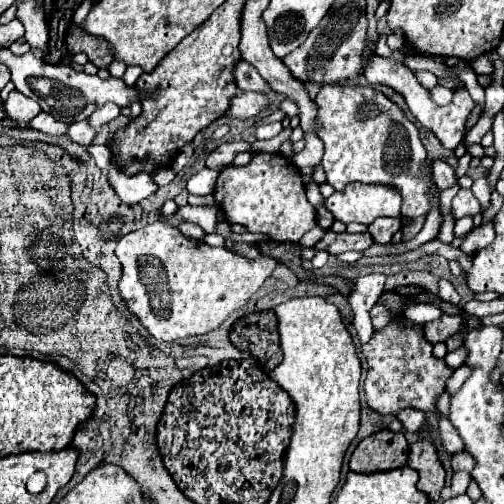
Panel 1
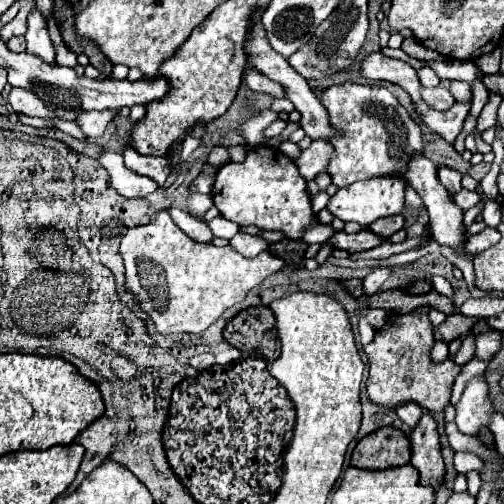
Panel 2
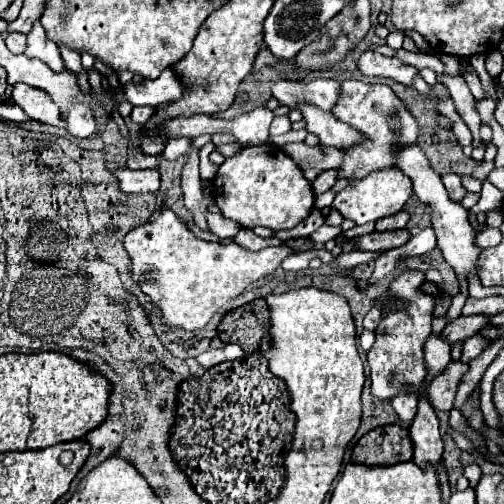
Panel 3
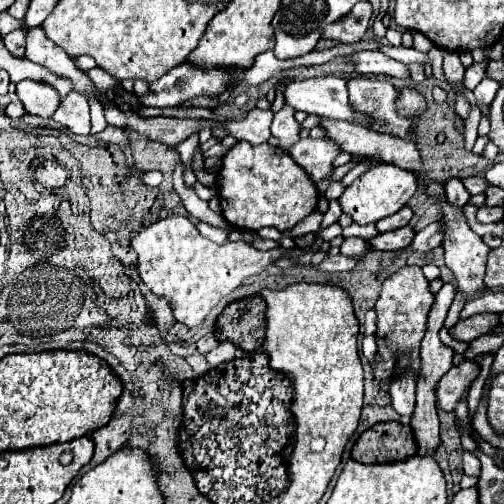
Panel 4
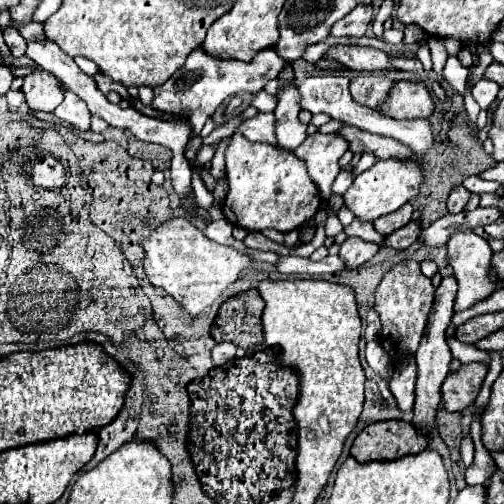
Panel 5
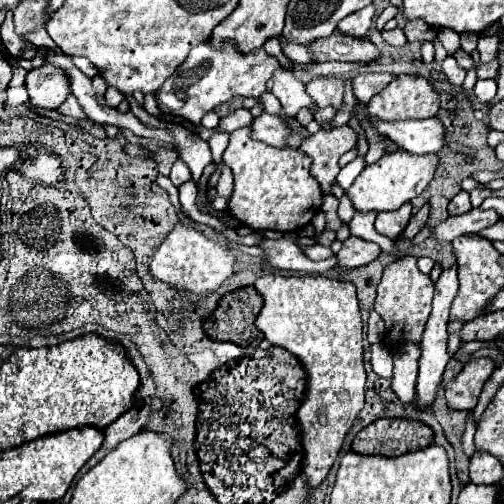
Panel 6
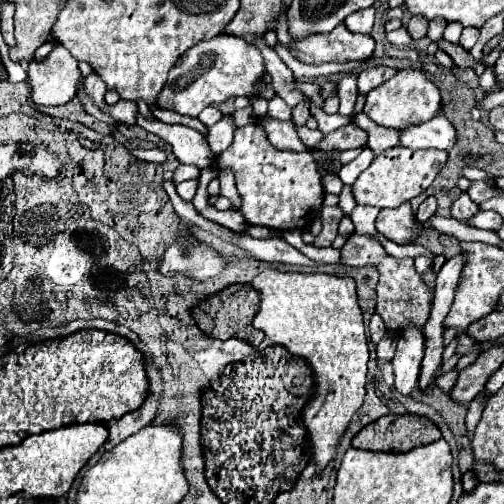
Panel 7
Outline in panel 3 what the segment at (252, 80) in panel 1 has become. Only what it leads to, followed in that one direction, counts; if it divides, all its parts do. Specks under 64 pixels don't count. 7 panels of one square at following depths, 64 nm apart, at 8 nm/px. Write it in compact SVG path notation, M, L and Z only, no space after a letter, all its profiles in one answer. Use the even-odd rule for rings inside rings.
M314 78L310 82L280 80L276 82L276 98L292 110L300 108L300 104L312 104L324 112L332 112L336 100L340 100L340 82L330 78Z

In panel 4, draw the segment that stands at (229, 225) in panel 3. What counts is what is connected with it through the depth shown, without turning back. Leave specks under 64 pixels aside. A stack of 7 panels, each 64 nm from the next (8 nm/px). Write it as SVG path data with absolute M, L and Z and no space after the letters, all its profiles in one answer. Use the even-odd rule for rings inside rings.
M182 162L176 164L172 178L174 178L174 190L178 192L184 208L186 208L194 218L198 218L198 220L202 220L202 222L206 222L206 224L210 224L210 226L220 226L220 224L224 224L224 218L222 218L220 214L212 212L212 210L208 208L208 202L200 200L200 198L196 196L194 188L184 182L184 164L182 164Z

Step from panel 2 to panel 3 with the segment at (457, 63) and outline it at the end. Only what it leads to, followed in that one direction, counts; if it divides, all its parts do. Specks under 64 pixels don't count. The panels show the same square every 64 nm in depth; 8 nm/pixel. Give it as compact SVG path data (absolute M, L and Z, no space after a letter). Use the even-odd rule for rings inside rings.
M400 48L400 50L396 50L396 58L404 60L404 64L412 64L418 70L432 68L434 72L444 74L444 66L442 66L438 56L430 56L430 54L424 54L424 52L408 52L408 50Z

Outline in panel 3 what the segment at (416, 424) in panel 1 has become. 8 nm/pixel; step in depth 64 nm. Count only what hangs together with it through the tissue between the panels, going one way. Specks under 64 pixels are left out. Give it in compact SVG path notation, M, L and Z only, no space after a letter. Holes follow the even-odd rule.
M400 392L398 396L392 398L392 408L400 416L400 420L412 422L412 418L416 414L416 402L418 402L416 392Z

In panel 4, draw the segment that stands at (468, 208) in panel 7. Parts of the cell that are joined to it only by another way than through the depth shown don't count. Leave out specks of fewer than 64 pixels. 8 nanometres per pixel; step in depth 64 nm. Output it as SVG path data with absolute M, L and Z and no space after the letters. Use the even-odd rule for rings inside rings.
M456 178L448 180L444 190L446 190L446 202L448 202L448 204L462 206L462 204L466 204L466 202L470 200L470 194L468 194L468 190L466 190L466 188L464 188L464 184L462 184L460 180L456 180Z

